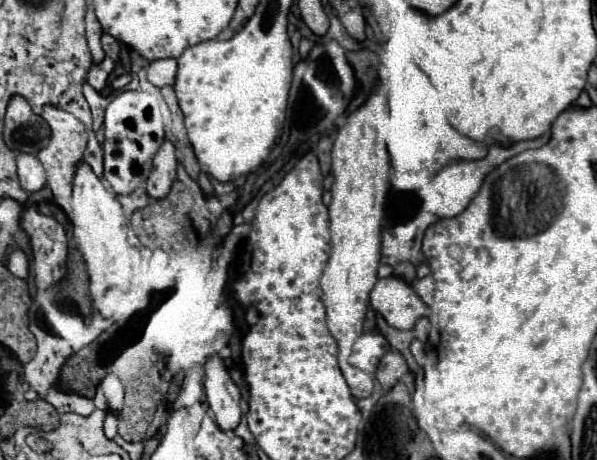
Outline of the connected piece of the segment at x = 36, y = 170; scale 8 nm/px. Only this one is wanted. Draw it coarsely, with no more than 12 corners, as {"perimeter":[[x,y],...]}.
{"perimeter":[[36,155],[16,157],[18,179],[24,191],[44,187],[44,167]]}

